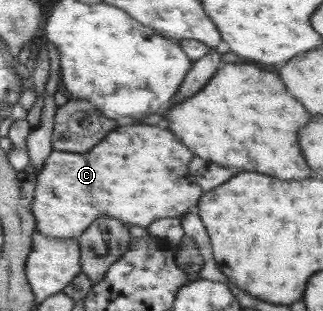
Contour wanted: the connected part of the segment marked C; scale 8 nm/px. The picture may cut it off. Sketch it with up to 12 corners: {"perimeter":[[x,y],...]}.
{"perimeter":[[123,122],[54,149],[33,213],[51,237],[104,214],[148,228],[197,210],[194,150]]}

